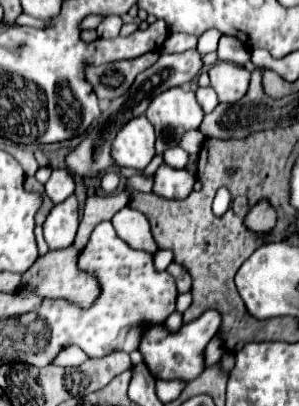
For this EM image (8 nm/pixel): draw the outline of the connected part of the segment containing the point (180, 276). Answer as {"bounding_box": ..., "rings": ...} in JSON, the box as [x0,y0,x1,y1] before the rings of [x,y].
{"bounding_box":[167,263,191,293],"rings":[[[171,263],[171,265],[167,267],[167,273],[175,277],[175,283],[177,283],[177,291],[179,291],[179,293],[185,293],[185,291],[191,289],[191,277],[189,277],[189,273],[185,271],[185,267],[181,267],[181,265],[177,265],[177,263]]]}

